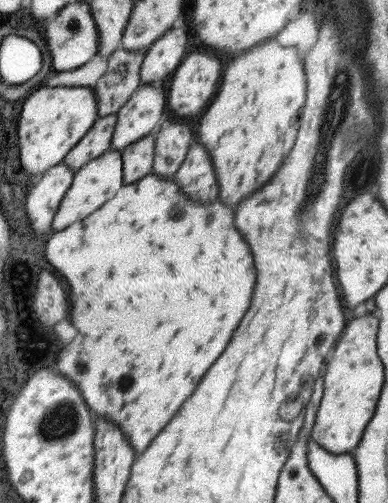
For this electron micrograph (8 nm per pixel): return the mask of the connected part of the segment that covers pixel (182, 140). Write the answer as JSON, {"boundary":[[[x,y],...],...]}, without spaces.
{"boundary":[[[164,117],[154,131],[154,156],[151,172],[163,179],[174,178],[193,142],[191,130],[183,118]]]}

